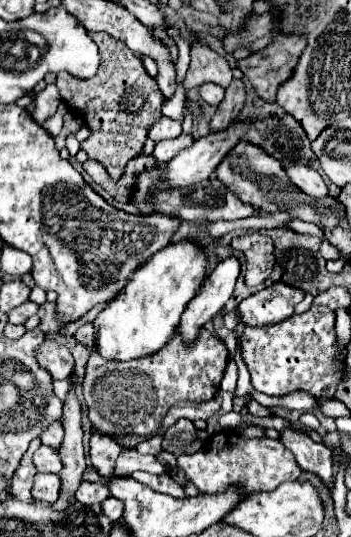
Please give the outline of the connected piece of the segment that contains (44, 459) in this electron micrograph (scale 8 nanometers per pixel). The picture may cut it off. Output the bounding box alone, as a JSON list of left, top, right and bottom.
[33,445,63,473]

